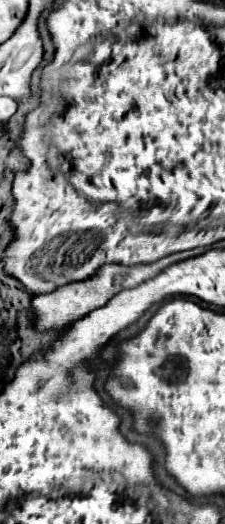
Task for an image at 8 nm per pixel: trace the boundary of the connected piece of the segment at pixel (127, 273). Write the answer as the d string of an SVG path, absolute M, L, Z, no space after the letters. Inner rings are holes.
M196 247L196 249L190 249L190 251L182 251L182 253L174 253L174 255L168 255L156 263L150 263L150 265L136 265L136 267L102 267L100 269L100 275L96 275L96 279L86 279L86 281L80 281L80 283L72 283L68 287L58 287L54 293L50 295L38 295L32 299L32 311L34 311L34 319L36 319L36 331L44 333L44 331L52 331L52 329L60 329L84 315L88 315L90 311L106 305L118 291L122 289L130 289L130 287L136 287L152 277L156 277L160 271L164 271L168 265L172 263L178 263L178 261L184 261L184 259L190 259L190 257L196 257L196 255L202 255L206 253L208 249L204 247Z

